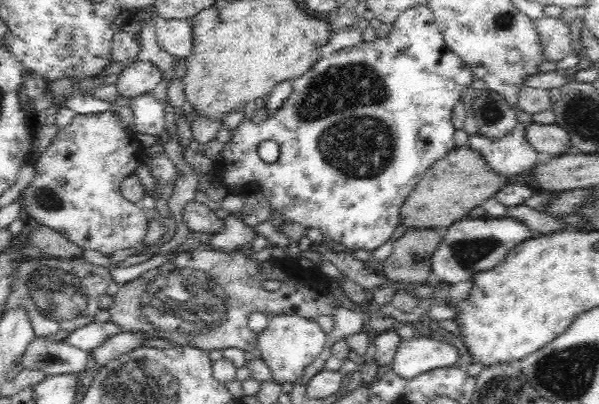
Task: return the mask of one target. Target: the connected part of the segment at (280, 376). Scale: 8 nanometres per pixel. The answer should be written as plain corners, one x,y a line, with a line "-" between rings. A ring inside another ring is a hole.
296,315
273,316
269,319
269,326
257,334
257,348
261,351
259,358
269,367
274,383
281,386
285,383
295,383
297,378
303,375
305,368
322,352
327,335
316,321

